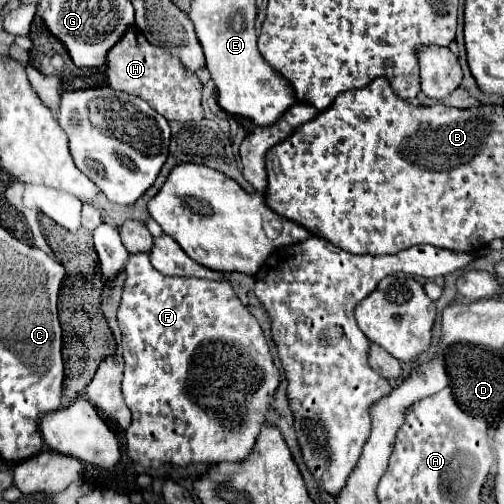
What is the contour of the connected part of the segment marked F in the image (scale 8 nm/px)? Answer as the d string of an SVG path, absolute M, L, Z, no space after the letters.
M137 253L131 255L125 267L127 279L123 285L123 297L121 297L121 305L117 311L117 321L121 325L121 349L123 349L123 359L125 359L125 375L123 375L123 383L121 383L121 391L125 397L127 407L133 413L133 423L127 429L125 437L127 437L127 455L131 457L131 461L143 465L143 467L159 467L163 463L173 463L173 465L181 465L187 467L189 463L235 463L235 461L243 461L255 441L257 435L265 423L265 415L269 411L269 403L279 387L279 371L277 365L273 363L273 355L269 351L267 339L257 323L257 319L247 311L247 307L239 301L237 293L233 291L233 287L227 281L203 281L203 279L195 279L195 277L167 277L159 271L153 269L149 255L147 253Z

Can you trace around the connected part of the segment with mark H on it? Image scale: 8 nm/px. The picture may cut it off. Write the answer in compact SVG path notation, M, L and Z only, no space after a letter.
M135 27L127 29L123 39L109 51L107 55L107 79L109 85L117 91L125 91L129 95L137 95L151 105L157 113L161 113L167 121L201 121L201 83L197 75L183 69L177 57L163 51L161 47L151 45L141 31Z

